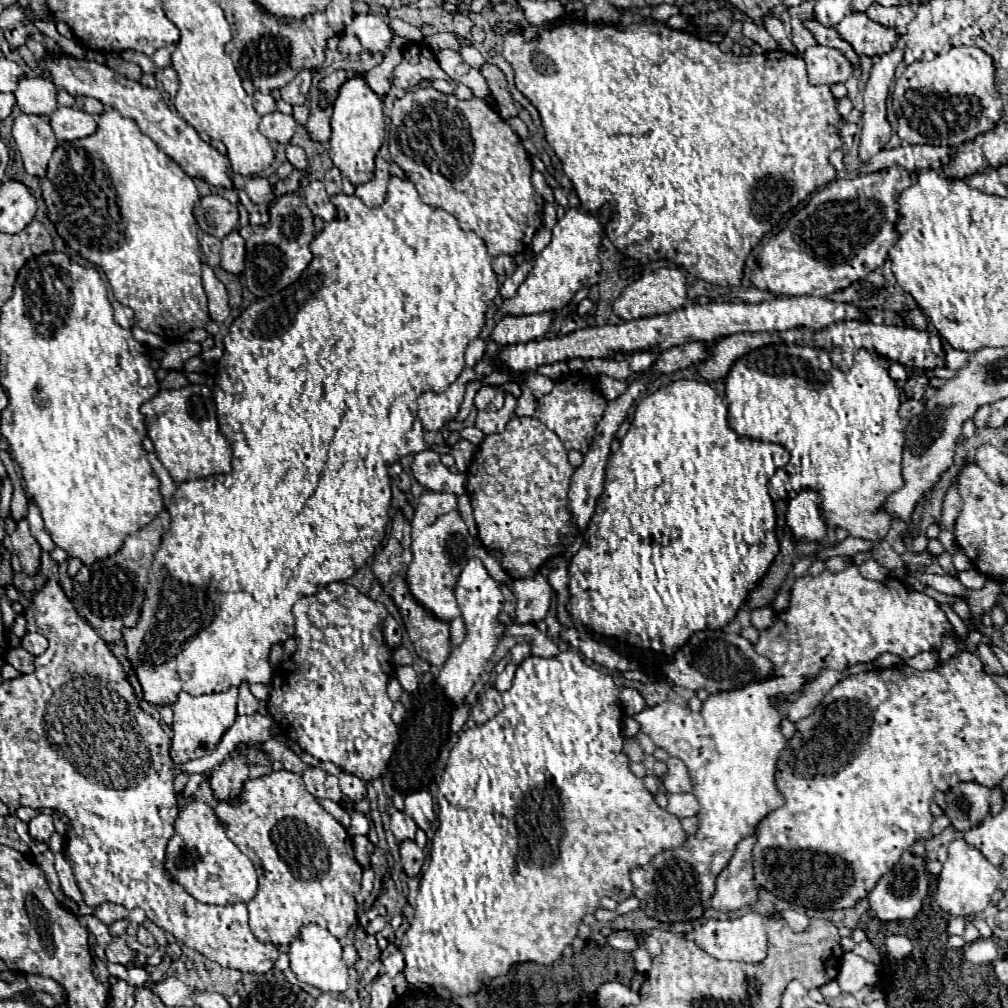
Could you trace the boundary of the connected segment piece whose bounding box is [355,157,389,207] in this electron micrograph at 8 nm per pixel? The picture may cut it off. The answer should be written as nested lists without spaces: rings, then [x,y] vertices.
[[[381,157],[375,159],[373,179],[355,187],[355,195],[369,207],[377,207],[385,201],[385,189],[389,181],[389,165]]]

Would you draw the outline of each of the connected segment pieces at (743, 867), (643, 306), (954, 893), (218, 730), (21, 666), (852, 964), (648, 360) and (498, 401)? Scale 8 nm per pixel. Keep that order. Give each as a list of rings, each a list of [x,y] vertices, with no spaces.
[[[757,833],[745,837],[737,845],[729,865],[717,877],[711,907],[719,911],[735,911],[745,905],[753,905],[757,901],[757,887],[753,881],[753,857],[751,857],[755,839]]]
[[[661,267],[657,271],[645,273],[637,281],[629,283],[617,301],[613,303],[613,313],[625,321],[631,319],[641,319],[641,317],[651,317],[651,315],[661,315],[661,313],[671,313],[677,309],[683,309],[687,301],[687,283],[685,283],[685,273],[679,267]]]
[[[963,839],[951,841],[947,849],[949,849],[949,857],[943,863],[943,871],[939,875],[935,899],[939,907],[949,915],[957,915],[957,917],[975,915],[989,905],[991,895],[999,889],[999,883],[1003,879],[999,873],[999,867],[991,865],[989,859],[979,849],[965,843]]]
[[[231,687],[223,693],[209,693],[209,695],[199,695],[199,697],[181,691],[177,703],[173,703],[175,719],[173,719],[171,759],[175,763],[187,763],[191,759],[199,759],[199,757],[209,755],[215,749],[215,745],[221,741],[223,733],[235,723],[237,701],[239,701],[237,687]]]
[[[23,647],[9,649],[9,653],[7,653],[7,657],[5,657],[5,661],[7,661],[9,665],[13,665],[19,673],[33,673],[33,671],[35,671],[33,659],[35,659],[35,657],[33,657],[31,653],[27,653]]]
[[[855,953],[843,955],[839,975],[837,975],[837,983],[843,993],[855,993],[863,987],[875,985],[877,981],[879,981],[879,973],[873,963],[865,961],[863,957],[857,957]]]
[[[637,351],[633,355],[629,355],[629,367],[633,371],[641,371],[639,367],[651,367],[655,363],[657,355],[651,353],[651,351]]]
[[[487,385],[481,387],[475,395],[475,407],[477,411],[496,411],[504,404],[506,393],[499,387]]]

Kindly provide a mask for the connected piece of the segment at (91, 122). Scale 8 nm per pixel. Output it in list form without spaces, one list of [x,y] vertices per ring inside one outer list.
[[[57,107],[51,113],[51,127],[57,141],[75,141],[97,129],[95,119],[75,107]]]

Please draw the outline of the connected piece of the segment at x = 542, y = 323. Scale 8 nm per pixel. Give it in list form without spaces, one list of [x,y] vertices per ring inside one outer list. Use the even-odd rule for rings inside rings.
[[[545,311],[537,315],[509,315],[503,321],[497,323],[493,329],[491,339],[501,345],[515,345],[515,343],[527,343],[541,339],[547,329],[551,327],[557,311]]]

